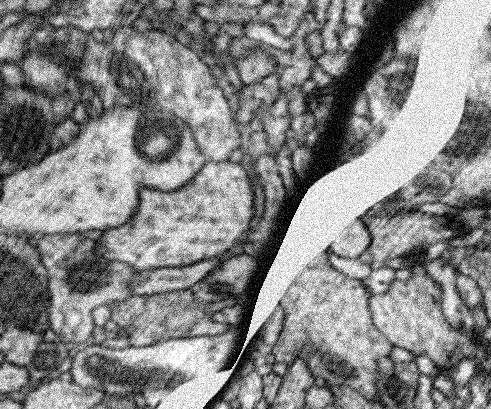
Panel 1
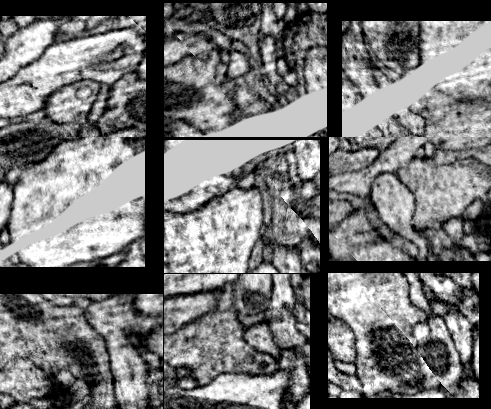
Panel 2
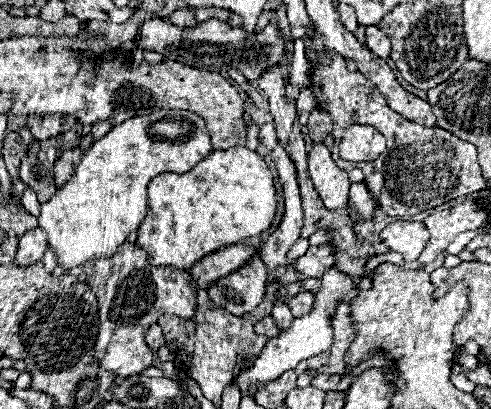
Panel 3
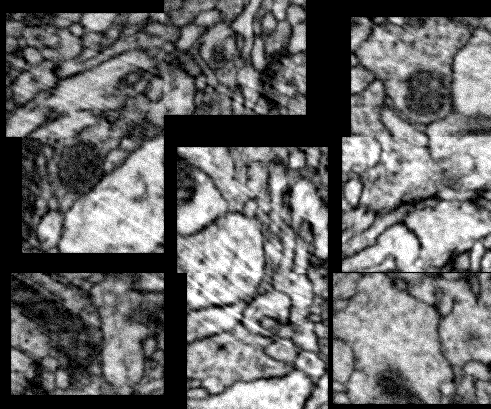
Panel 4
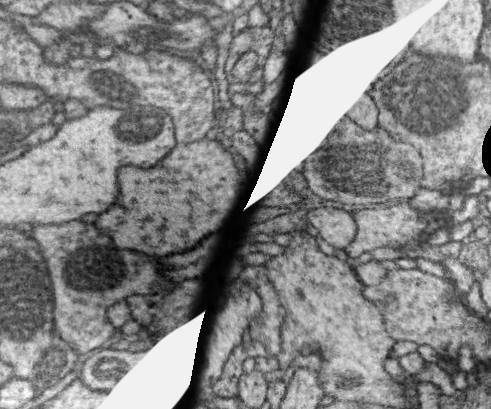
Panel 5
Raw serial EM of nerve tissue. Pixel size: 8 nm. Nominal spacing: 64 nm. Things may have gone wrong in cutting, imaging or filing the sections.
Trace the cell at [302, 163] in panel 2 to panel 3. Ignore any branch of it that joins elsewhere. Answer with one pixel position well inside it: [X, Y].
[333, 186]

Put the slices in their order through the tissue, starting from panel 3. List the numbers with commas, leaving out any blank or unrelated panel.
3, 5, 1, 4, 2

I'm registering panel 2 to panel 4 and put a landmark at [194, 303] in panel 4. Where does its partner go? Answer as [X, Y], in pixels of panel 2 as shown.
[179, 286]

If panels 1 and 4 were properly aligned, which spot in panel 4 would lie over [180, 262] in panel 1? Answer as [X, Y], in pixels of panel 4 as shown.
[221, 300]

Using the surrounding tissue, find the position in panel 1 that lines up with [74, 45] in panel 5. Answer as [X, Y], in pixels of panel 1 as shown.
[87, 21]

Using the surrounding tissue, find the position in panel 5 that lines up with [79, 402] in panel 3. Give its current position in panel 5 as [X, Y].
[44, 372]

